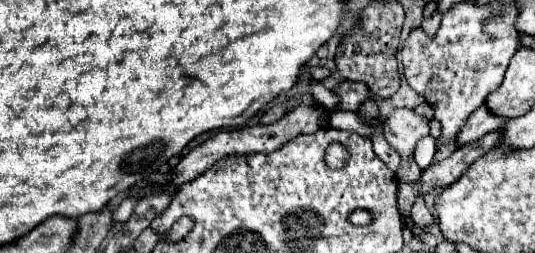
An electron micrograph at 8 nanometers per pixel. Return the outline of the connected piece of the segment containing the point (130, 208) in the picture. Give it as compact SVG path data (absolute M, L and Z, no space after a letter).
M128 197L123 200L118 208L113 212L113 219L115 223L124 223L129 220L134 212L135 205L141 198Z

